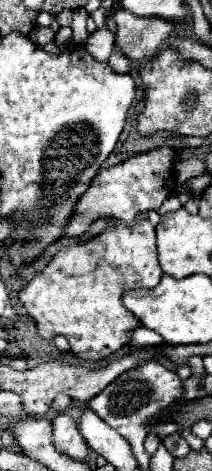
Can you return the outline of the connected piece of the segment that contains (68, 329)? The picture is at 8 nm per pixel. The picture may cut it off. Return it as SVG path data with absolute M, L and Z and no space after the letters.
M141 219L135 229L127 229L125 225L111 225L101 231L97 237L89 241L75 241L71 247L65 247L57 253L43 271L39 271L21 291L19 301L31 315L37 325L37 331L43 339L53 339L55 335L65 335L69 339L71 351L83 359L101 359L117 349L129 345L127 333L139 325L139 321L123 307L121 293L125 289L137 287L153 287L163 277L163 271L157 261L155 249L155 227L149 219Z

